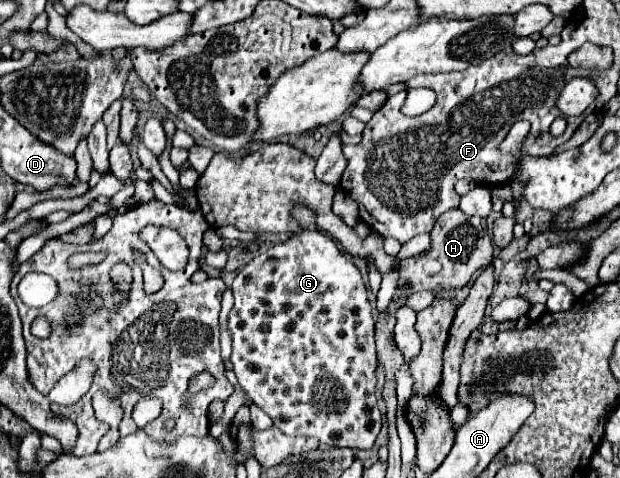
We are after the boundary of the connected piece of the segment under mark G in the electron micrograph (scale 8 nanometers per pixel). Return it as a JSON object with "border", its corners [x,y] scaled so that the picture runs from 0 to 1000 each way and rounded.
{"border":[[[481,425],[471,454],[487,483],[410,538],[374,592],[377,642],[368,659],[368,692],[374,701],[371,755],[381,793],[406,843],[432,864],[455,906],[510,914],[516,927],[539,935],[597,939],[613,902],[616,864],[603,826],[610,751],[594,605],[581,563],[506,471],[506,437]]]}

